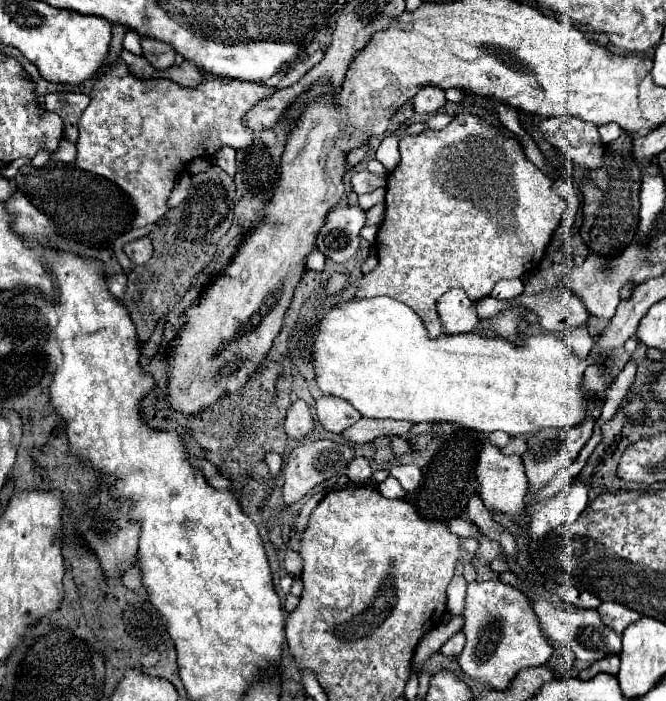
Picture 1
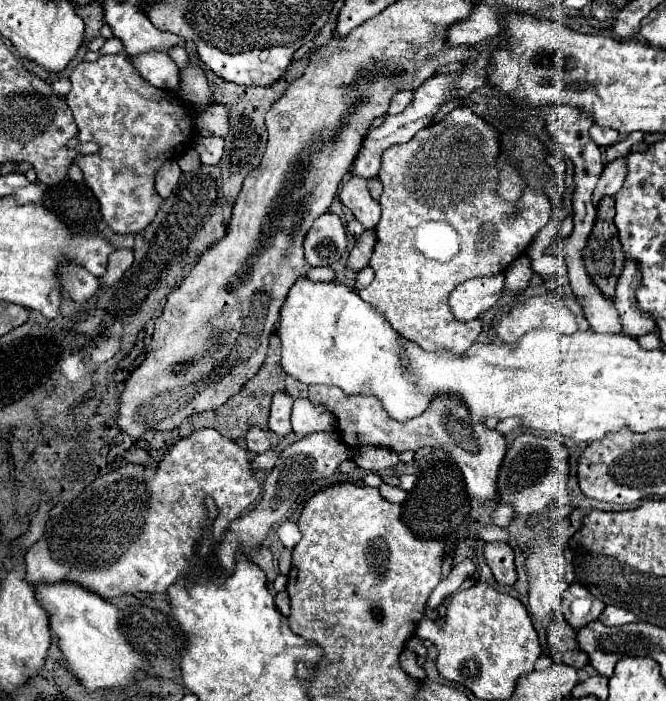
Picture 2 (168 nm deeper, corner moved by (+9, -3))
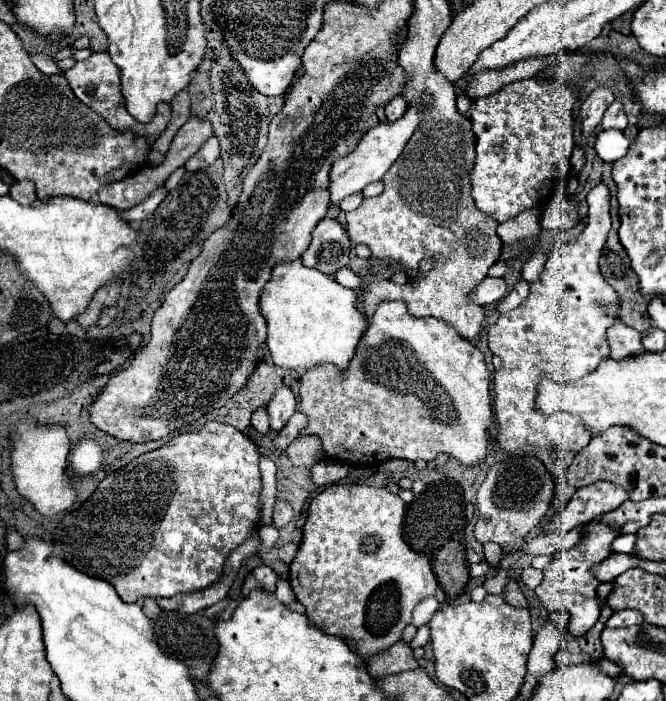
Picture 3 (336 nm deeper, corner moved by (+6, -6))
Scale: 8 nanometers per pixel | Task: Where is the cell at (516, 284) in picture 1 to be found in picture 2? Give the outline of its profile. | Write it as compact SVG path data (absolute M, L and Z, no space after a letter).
M504 274L472 278L470 282L458 286L448 296L448 306L456 320L470 322L488 308L492 308L500 300L502 290L504 290Z

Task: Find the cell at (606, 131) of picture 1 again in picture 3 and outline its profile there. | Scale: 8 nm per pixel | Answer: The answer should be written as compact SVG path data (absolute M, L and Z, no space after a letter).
M617 99L613 105L607 107L605 115L603 115L603 121L601 121L601 127L603 129L619 129L623 131L627 127L627 115L625 115L625 107L623 103Z

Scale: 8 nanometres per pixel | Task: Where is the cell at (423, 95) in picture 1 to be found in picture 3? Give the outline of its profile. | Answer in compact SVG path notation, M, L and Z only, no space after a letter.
M397 97L397 99L391 99L387 105L385 105L385 123L393 123L397 119L403 117L407 105L405 105L405 99L403 97Z

